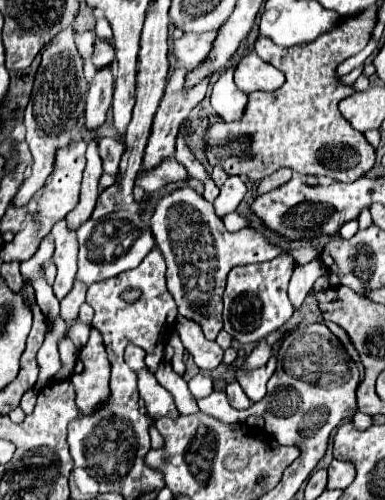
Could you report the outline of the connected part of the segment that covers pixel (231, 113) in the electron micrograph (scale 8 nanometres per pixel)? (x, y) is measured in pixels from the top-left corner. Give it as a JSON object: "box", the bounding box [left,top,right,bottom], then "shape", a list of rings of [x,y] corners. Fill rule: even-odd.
{"box":[211,55,247,122],"shape":[[[244,55],[236,57],[227,66],[227,70],[219,76],[219,80],[215,82],[215,86],[211,90],[211,106],[215,108],[215,112],[225,122],[239,120],[239,118],[243,118],[243,112],[245,112],[247,96],[235,86],[233,78],[235,66],[237,66],[237,62],[243,57]]]}

